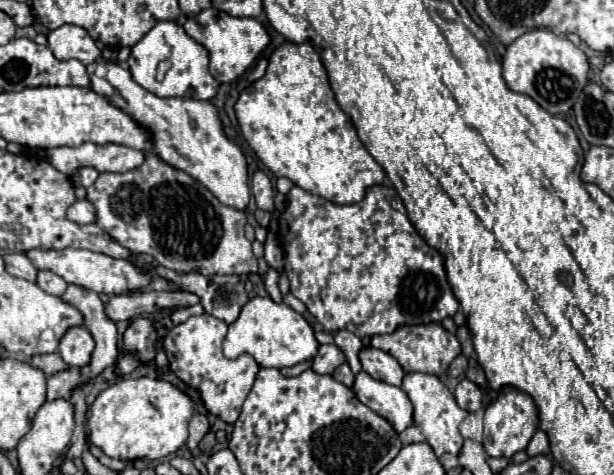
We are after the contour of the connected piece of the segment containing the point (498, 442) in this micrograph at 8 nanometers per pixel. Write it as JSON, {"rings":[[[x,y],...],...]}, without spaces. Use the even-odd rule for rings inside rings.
{"rings":[[[516,389],[502,393],[494,403],[490,403],[490,407],[484,413],[484,449],[490,457],[512,459],[514,453],[524,451],[528,447],[536,431],[538,431],[538,409],[528,393]]]}

